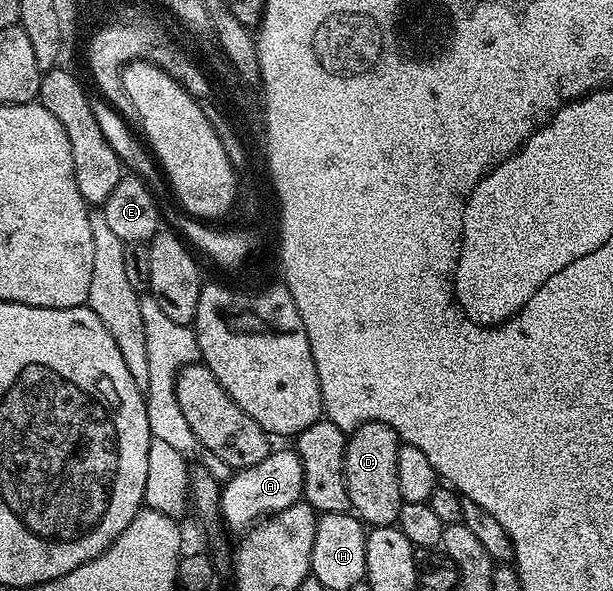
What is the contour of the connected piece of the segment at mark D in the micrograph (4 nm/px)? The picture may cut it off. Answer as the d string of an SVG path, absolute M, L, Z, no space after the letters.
M367 423L348 435L348 444L344 450L346 493L356 518L369 528L393 526L399 517L400 507L405 503L402 493L398 493L398 449L401 442L396 431L385 423Z

